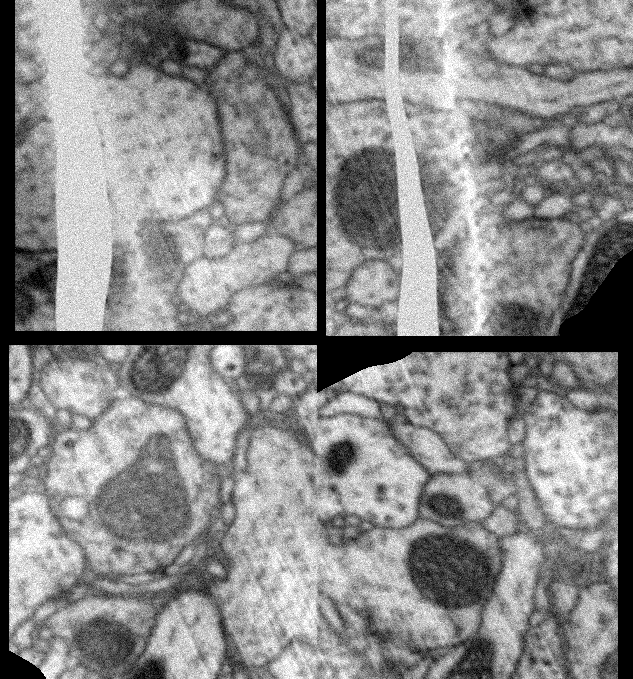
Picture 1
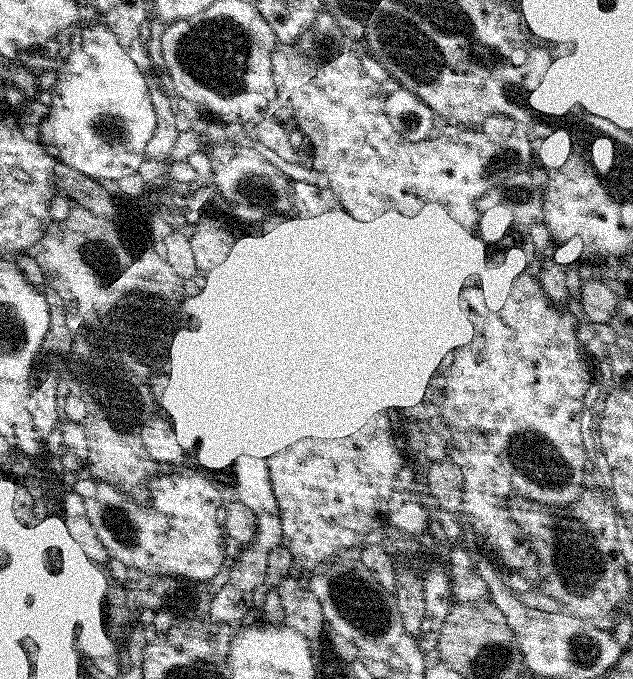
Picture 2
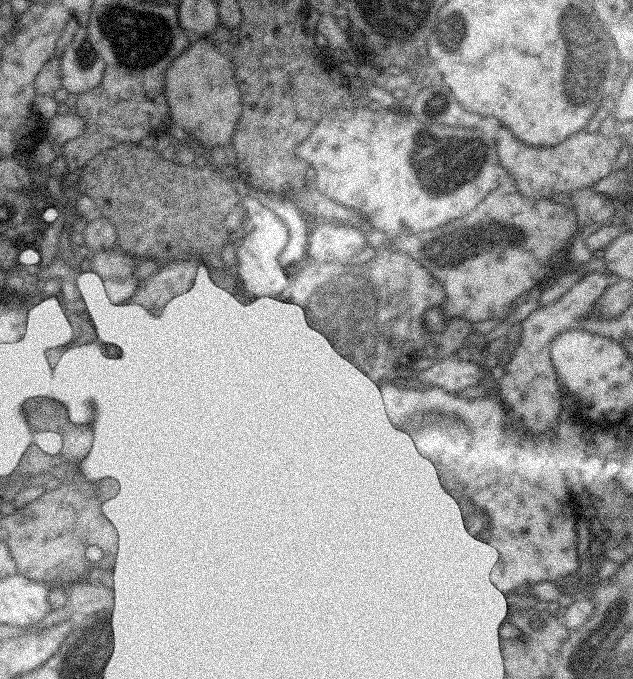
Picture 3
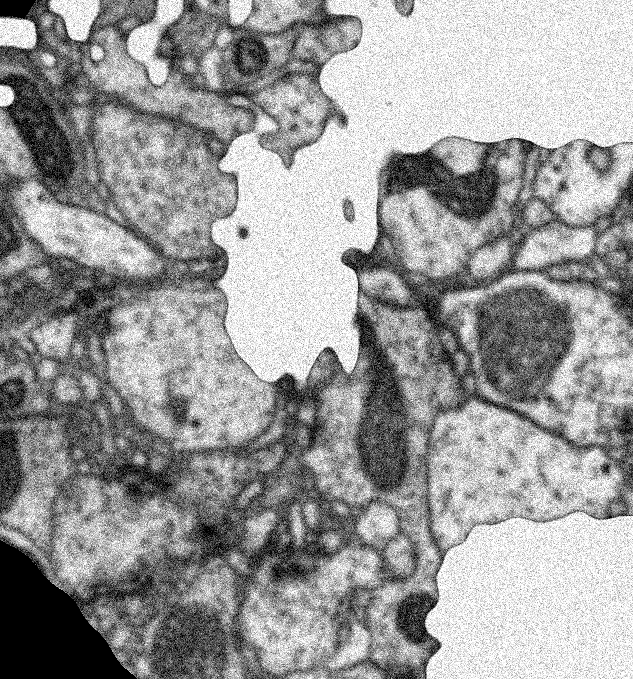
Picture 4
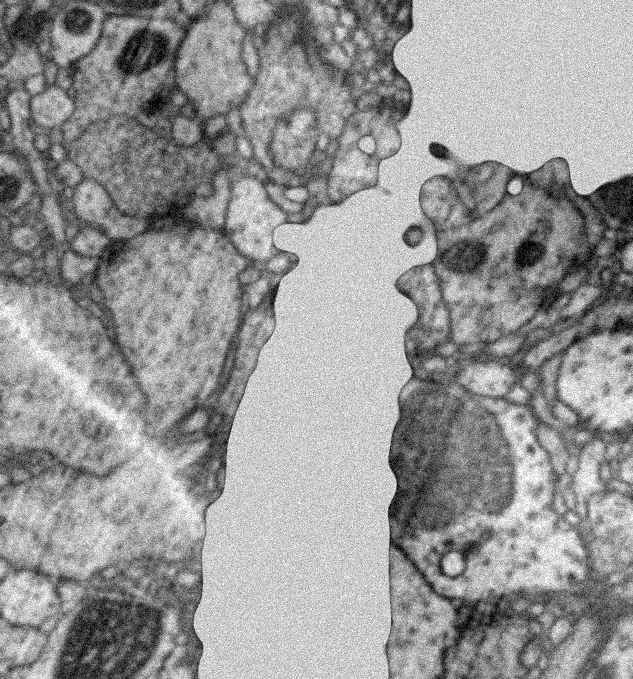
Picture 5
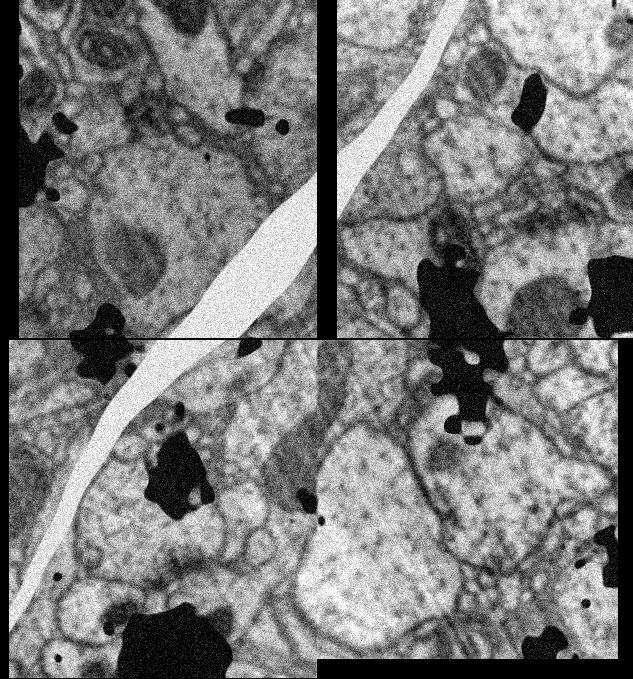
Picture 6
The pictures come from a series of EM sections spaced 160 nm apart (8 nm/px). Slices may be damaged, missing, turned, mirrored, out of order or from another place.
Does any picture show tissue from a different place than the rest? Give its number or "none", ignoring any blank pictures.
2

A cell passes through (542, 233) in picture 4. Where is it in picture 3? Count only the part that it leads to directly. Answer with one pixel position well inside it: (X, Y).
(455, 376)

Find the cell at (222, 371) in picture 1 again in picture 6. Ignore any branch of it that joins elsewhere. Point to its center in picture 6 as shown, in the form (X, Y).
(403, 306)

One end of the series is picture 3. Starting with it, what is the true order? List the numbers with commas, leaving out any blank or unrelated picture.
3, 5, 4, 6, 1

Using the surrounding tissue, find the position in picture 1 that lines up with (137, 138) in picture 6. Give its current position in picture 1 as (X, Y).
(290, 610)

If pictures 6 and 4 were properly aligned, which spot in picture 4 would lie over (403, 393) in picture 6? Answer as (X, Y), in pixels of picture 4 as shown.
(454, 331)

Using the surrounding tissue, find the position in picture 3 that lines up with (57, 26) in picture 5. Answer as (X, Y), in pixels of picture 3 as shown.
(65, 45)

